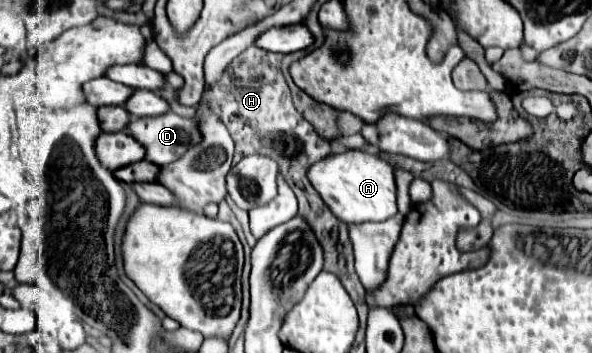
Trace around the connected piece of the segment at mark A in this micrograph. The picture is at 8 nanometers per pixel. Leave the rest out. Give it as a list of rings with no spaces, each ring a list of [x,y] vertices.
[[[364,150],[332,154],[310,166],[308,178],[312,186],[320,192],[328,208],[332,208],[332,212],[346,224],[384,222],[398,214],[394,168],[386,164],[380,156],[374,156]]]

